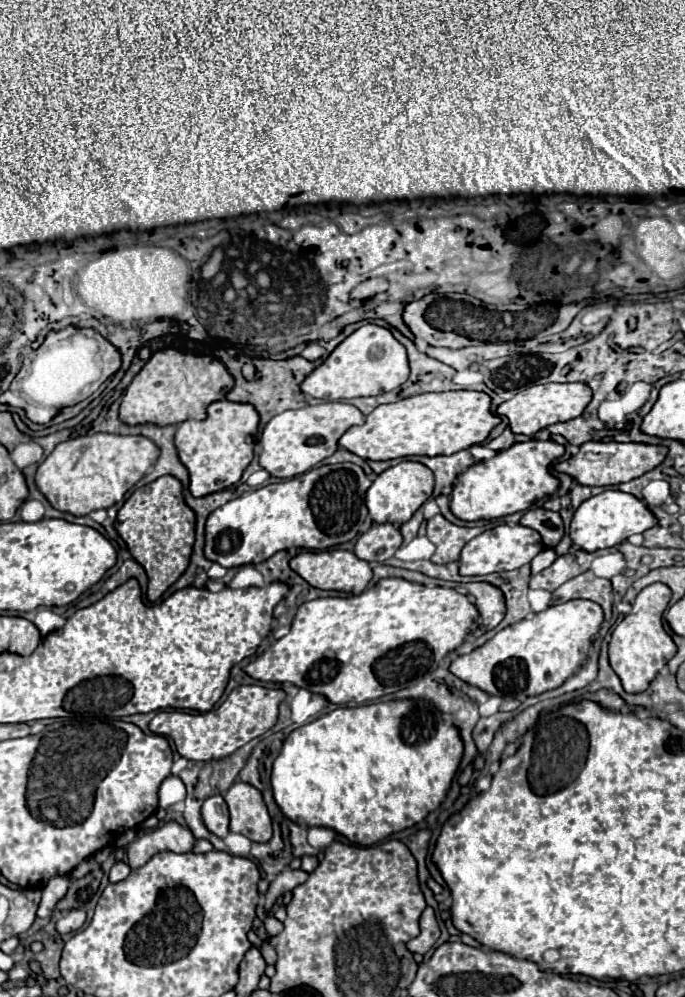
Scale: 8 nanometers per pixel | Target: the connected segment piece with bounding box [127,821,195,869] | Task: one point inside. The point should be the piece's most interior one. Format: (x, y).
(172, 837)

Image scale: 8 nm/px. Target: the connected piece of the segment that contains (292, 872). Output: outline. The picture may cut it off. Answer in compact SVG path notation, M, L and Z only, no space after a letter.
M285 869L283 873L279 873L269 884L267 893L265 893L265 909L269 911L271 905L287 891L293 891L297 885L307 881L307 873L303 869Z

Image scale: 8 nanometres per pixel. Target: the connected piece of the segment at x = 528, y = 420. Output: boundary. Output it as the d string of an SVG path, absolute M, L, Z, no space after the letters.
M545 383L523 389L513 399L501 403L497 407L497 415L505 415L509 419L509 427L513 433L531 437L549 425L579 417L589 405L589 401L591 401L591 389L585 383Z

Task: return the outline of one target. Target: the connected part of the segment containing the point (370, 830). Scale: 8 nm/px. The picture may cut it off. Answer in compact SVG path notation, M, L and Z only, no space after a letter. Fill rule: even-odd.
M379 701L365 707L339 707L297 727L283 743L273 763L271 789L283 815L297 825L329 827L355 845L375 845L391 833L423 821L435 811L451 787L461 763L463 743L455 727L441 723L441 713L429 701Z

